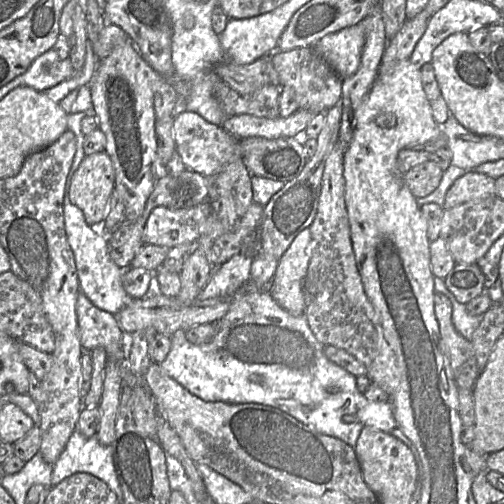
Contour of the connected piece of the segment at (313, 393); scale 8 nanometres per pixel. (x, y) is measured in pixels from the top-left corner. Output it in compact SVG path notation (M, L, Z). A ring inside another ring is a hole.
M268 291L251 292L242 296L235 297L231 300L230 308L227 314L219 321L218 332L216 336L205 344L192 344L186 338L186 330L179 329L171 337L171 350L165 360L160 364L161 368L171 378L180 383L193 395L198 396L207 402L228 402L228 403L259 403L279 408L280 410L290 414L292 417L311 427L321 434L338 438L355 449L360 433L365 427L374 427L379 431L390 433L397 427L394 418L393 407L391 402L374 403L368 401L365 396L360 393L356 386L356 377L337 364L330 361L324 354L324 347L319 342L311 331L306 315L293 316L285 309L283 309L270 295Z

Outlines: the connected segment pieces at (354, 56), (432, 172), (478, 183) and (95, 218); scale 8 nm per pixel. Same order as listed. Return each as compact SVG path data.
M358 24L330 33L319 39L312 49L342 78L352 76L359 68L365 44L365 28Z
M429 160L404 173L404 180L416 198L423 198L437 189L442 174L440 166Z
M469 171L459 177L445 195L443 209L459 204L484 199L495 195L495 179L481 173Z
M106 151L86 155L73 175L69 197L72 204L79 207L91 227L99 227L109 210L111 196L115 190L115 169Z

